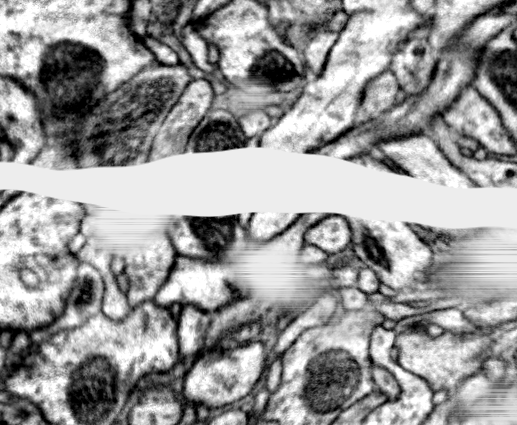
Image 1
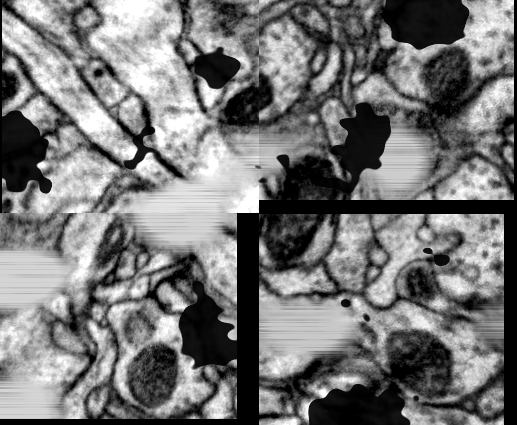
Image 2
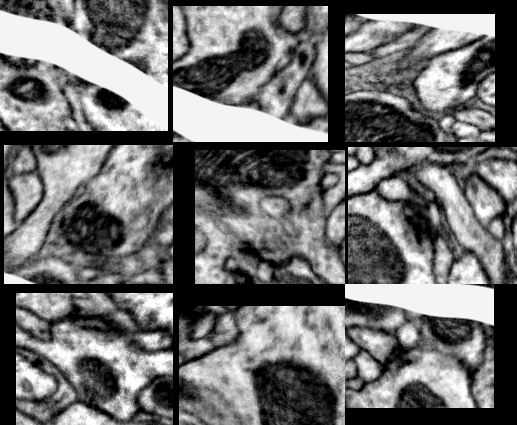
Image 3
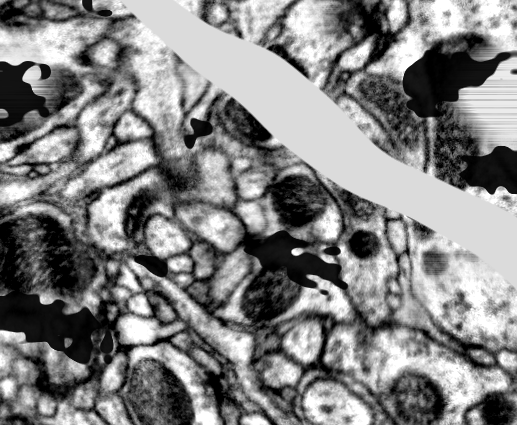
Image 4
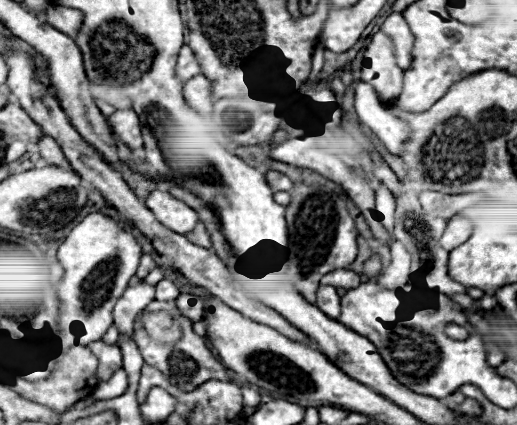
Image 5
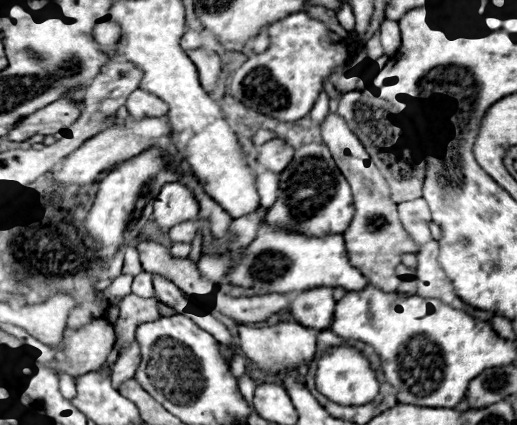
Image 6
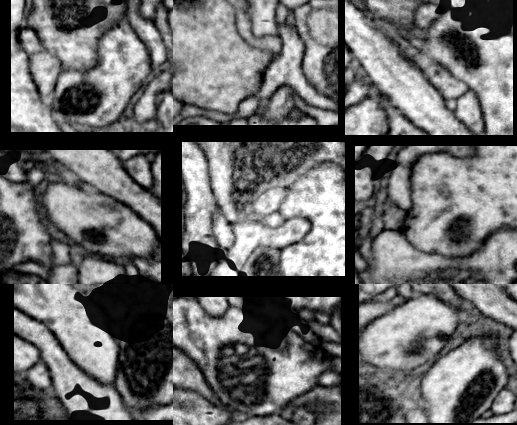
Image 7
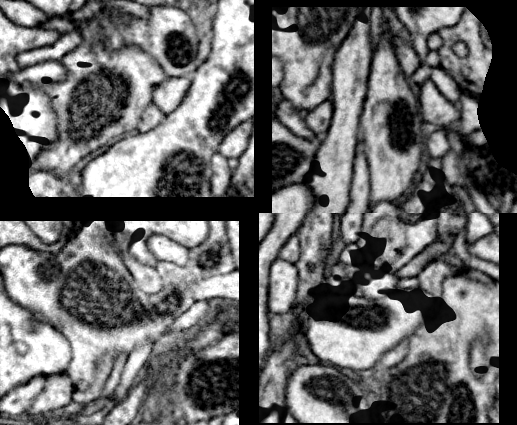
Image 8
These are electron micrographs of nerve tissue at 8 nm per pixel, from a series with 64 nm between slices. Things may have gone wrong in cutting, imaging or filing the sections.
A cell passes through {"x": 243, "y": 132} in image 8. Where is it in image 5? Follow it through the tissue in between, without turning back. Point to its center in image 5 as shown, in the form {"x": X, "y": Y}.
{"x": 127, "y": 127}

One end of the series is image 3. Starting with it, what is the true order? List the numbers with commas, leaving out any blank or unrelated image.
3, 4, 6, 1, 2, 7, 8, 5

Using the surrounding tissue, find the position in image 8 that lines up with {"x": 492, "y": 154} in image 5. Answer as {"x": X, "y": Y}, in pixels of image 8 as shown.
{"x": 76, "y": 256}

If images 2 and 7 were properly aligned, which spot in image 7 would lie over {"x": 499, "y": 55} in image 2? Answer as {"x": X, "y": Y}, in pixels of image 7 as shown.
{"x": 510, "y": 215}

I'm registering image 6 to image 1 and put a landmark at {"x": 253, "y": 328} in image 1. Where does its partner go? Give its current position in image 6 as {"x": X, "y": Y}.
{"x": 243, "y": 310}

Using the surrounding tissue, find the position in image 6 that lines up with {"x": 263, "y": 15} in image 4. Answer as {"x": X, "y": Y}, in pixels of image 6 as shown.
{"x": 245, "y": 34}

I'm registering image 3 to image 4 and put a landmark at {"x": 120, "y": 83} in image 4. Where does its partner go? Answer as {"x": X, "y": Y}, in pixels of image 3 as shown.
{"x": 295, "y": 52}

